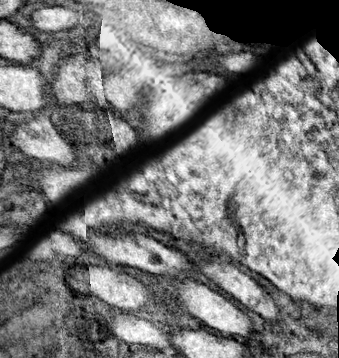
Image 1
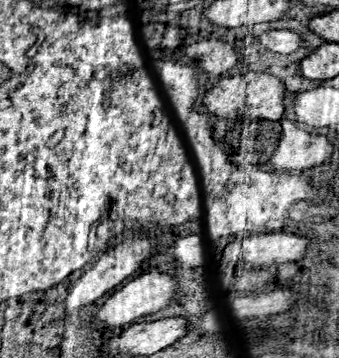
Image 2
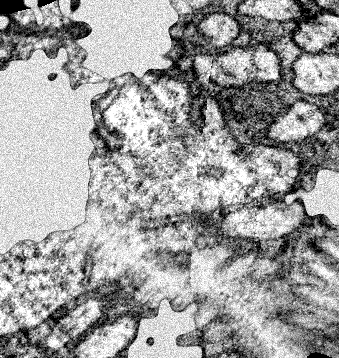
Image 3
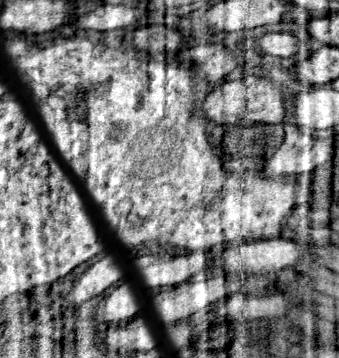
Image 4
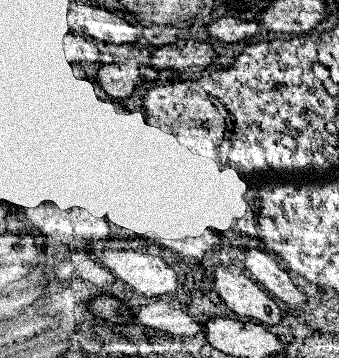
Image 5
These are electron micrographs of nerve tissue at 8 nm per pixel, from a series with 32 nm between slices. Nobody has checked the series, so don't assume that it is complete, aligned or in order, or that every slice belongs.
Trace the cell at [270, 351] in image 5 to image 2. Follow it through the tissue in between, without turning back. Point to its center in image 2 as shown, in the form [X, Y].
[150, 337]

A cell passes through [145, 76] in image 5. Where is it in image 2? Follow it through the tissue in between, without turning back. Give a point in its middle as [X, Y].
[218, 57]

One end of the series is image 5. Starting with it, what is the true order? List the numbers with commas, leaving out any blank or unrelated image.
5, 3, 1, 4, 2

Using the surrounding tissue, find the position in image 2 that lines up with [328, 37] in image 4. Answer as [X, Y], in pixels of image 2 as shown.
[327, 33]

